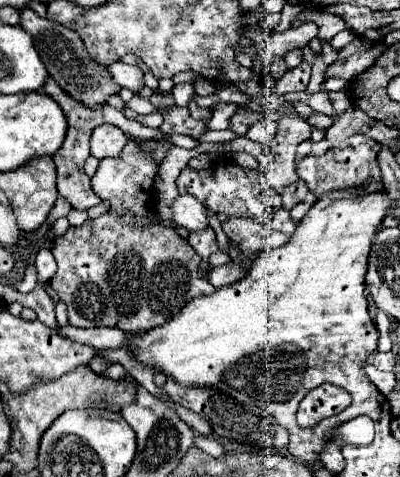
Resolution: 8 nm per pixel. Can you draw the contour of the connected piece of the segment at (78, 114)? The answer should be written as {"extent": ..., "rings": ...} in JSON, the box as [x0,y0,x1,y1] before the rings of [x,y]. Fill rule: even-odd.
{"extent":[42,77,160,211],"rings":[[[46,77],[46,85],[42,87],[42,91],[46,95],[50,95],[64,111],[66,119],[68,119],[68,133],[66,133],[66,139],[62,143],[62,147],[58,149],[58,153],[52,157],[54,159],[54,165],[56,165],[56,173],[58,173],[58,193],[70,201],[70,205],[74,209],[80,209],[80,211],[86,211],[94,205],[100,203],[100,197],[92,193],[92,187],[90,187],[90,177],[84,173],[82,165],[84,161],[88,159],[90,155],[90,149],[88,149],[88,141],[90,141],[90,133],[94,127],[102,125],[102,123],[110,123],[110,125],[116,125],[120,127],[128,137],[140,137],[140,139],[158,139],[160,133],[158,129],[150,129],[146,125],[140,125],[138,121],[132,121],[132,119],[126,119],[122,115],[122,111],[106,105],[106,109],[86,109],[86,105],[78,105],[78,101],[74,101],[74,97],[66,97],[66,93],[62,93],[62,89],[58,89],[58,83],[52,79],[52,77]]]}

